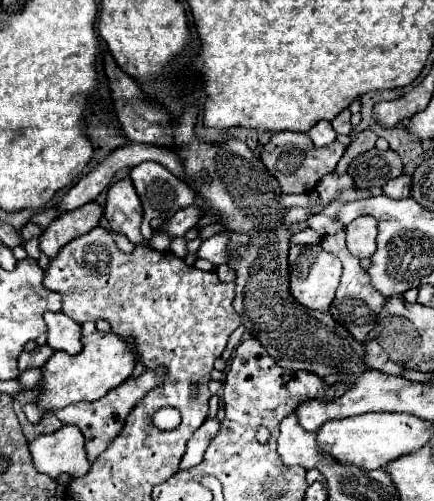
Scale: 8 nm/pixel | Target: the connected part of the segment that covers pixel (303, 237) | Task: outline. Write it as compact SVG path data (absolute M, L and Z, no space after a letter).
M305 227L301 231L297 231L293 237L291 237L291 243L305 243L305 245L311 245L311 243L321 243L323 235L319 235L315 229L311 227Z

